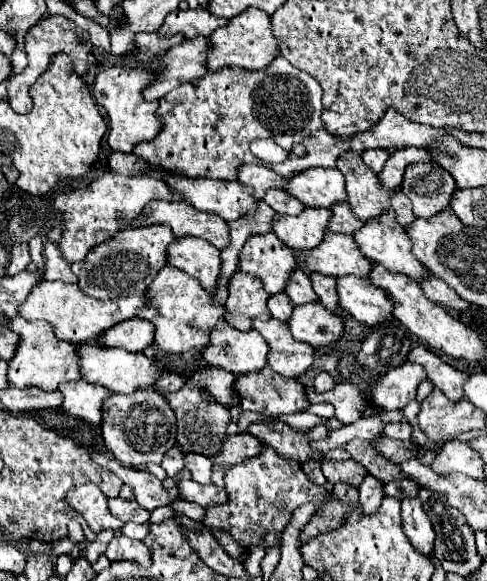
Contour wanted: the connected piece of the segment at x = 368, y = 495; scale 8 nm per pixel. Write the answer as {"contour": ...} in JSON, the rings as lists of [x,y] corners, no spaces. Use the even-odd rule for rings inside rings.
{"contour":[[[366,476],[364,482],[360,484],[358,488],[358,494],[360,494],[360,508],[364,514],[374,514],[384,498],[384,484],[374,478],[374,476]]]}

